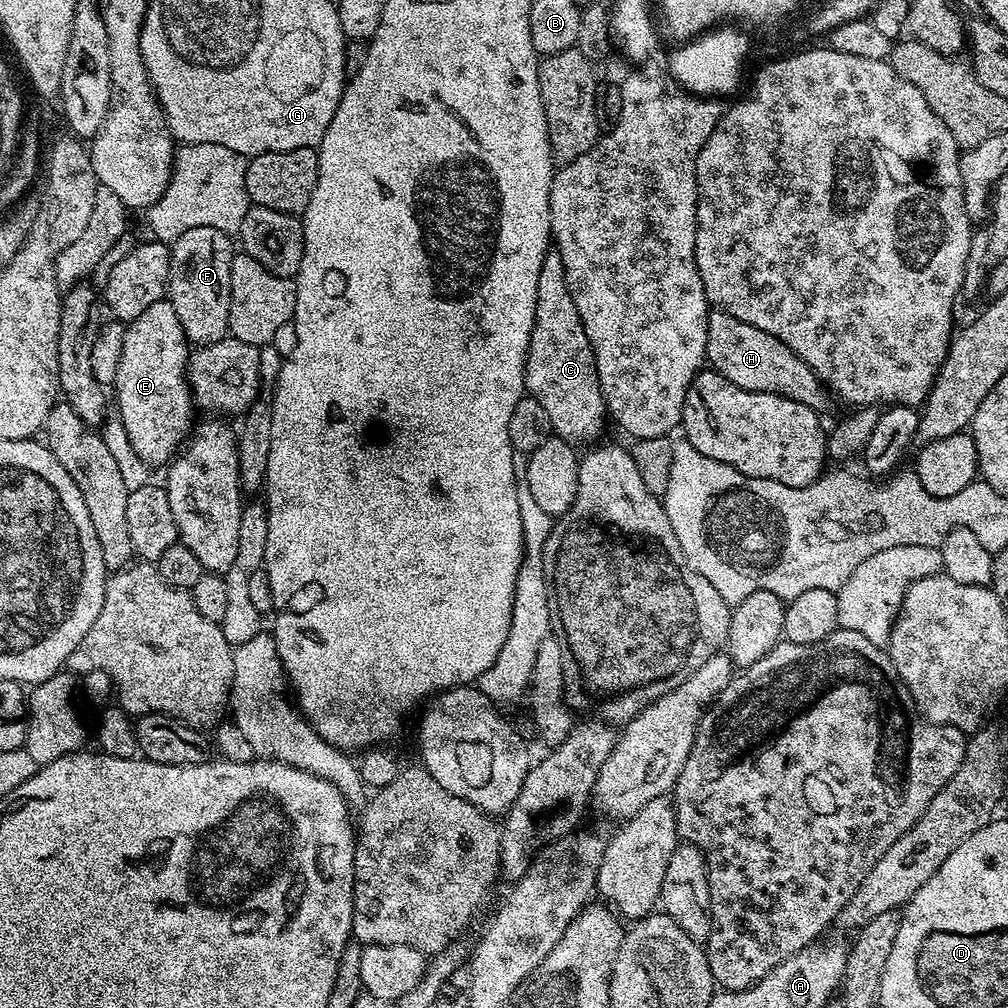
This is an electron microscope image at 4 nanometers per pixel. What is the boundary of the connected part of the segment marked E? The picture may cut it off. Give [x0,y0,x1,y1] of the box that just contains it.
[114,298,194,465]

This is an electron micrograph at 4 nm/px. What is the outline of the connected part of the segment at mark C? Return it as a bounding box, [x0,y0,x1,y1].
[524,250,606,446]

